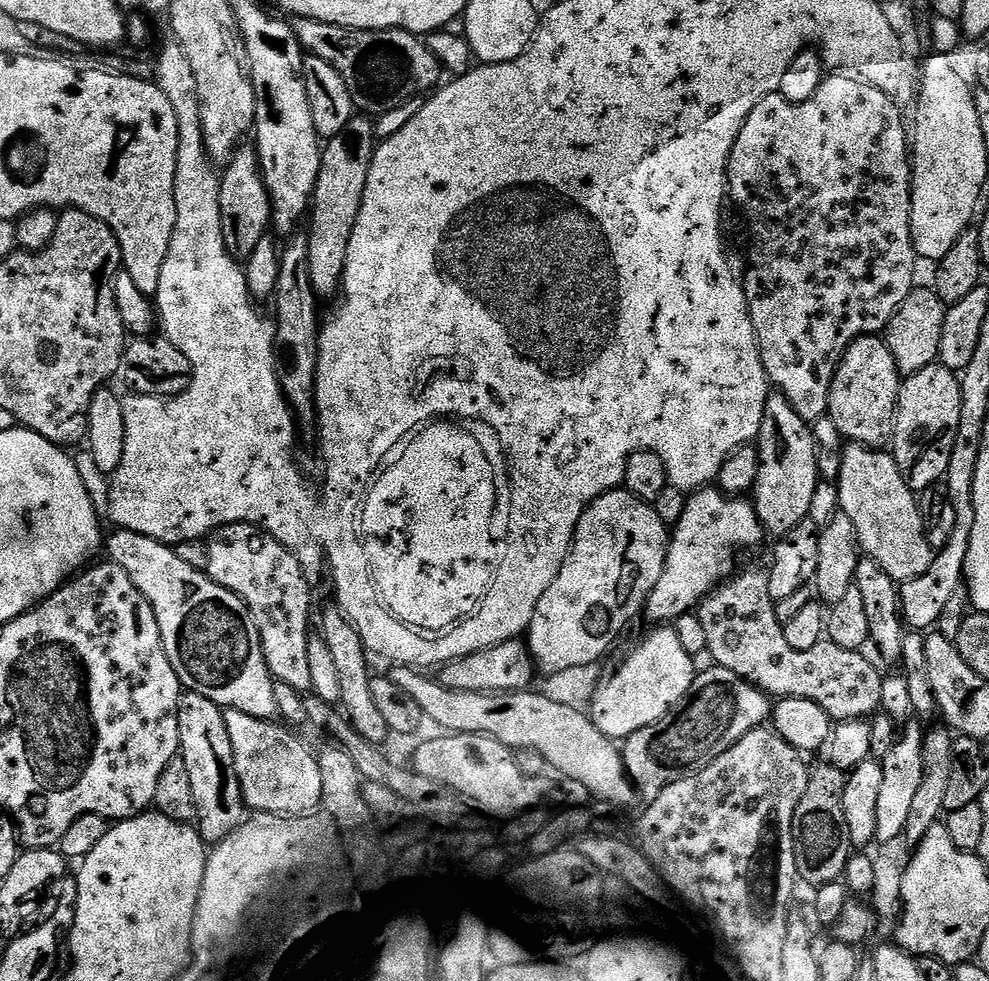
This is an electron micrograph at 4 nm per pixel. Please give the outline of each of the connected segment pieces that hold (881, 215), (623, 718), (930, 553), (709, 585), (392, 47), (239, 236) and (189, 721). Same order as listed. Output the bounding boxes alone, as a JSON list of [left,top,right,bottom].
[[728,74,918,422],[590,626,698,738],[839,442,934,582],[646,486,766,622],[294,18,442,113],[218,147,272,262],[178,691,245,842]]

